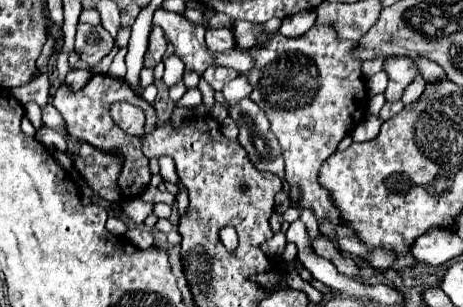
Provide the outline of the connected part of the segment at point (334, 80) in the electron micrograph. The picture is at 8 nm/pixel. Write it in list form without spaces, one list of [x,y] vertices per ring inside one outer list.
[[[315,23],[305,35],[289,39],[283,37],[279,31],[269,35],[267,43],[263,47],[251,47],[247,53],[253,59],[253,67],[245,73],[249,85],[253,87],[249,99],[253,103],[257,103],[269,123],[271,123],[271,133],[277,137],[281,151],[283,151],[283,159],[285,159],[285,179],[289,181],[289,185],[297,185],[301,189],[301,207],[311,209],[317,217],[317,223],[331,223],[335,227],[335,235],[337,235],[337,243],[343,251],[351,253],[353,257],[359,259],[367,259],[373,267],[377,269],[389,269],[391,265],[395,265],[395,253],[385,253],[385,249],[375,249],[375,253],[371,253],[371,249],[367,249],[367,245],[363,245],[363,241],[359,241],[359,237],[355,237],[355,233],[351,233],[351,229],[347,231],[347,225],[343,225],[343,217],[339,217],[339,211],[335,209],[335,205],[331,205],[331,199],[323,185],[319,185],[319,169],[323,165],[323,161],[327,161],[327,157],[331,157],[337,149],[337,145],[341,143],[341,139],[345,139],[365,117],[367,113],[367,101],[369,101],[369,93],[367,93],[367,85],[365,85],[365,77],[361,73],[361,63],[359,57],[355,57],[353,53],[359,49],[359,41],[347,41],[347,39],[339,39],[337,29],[333,25],[319,25]]]

